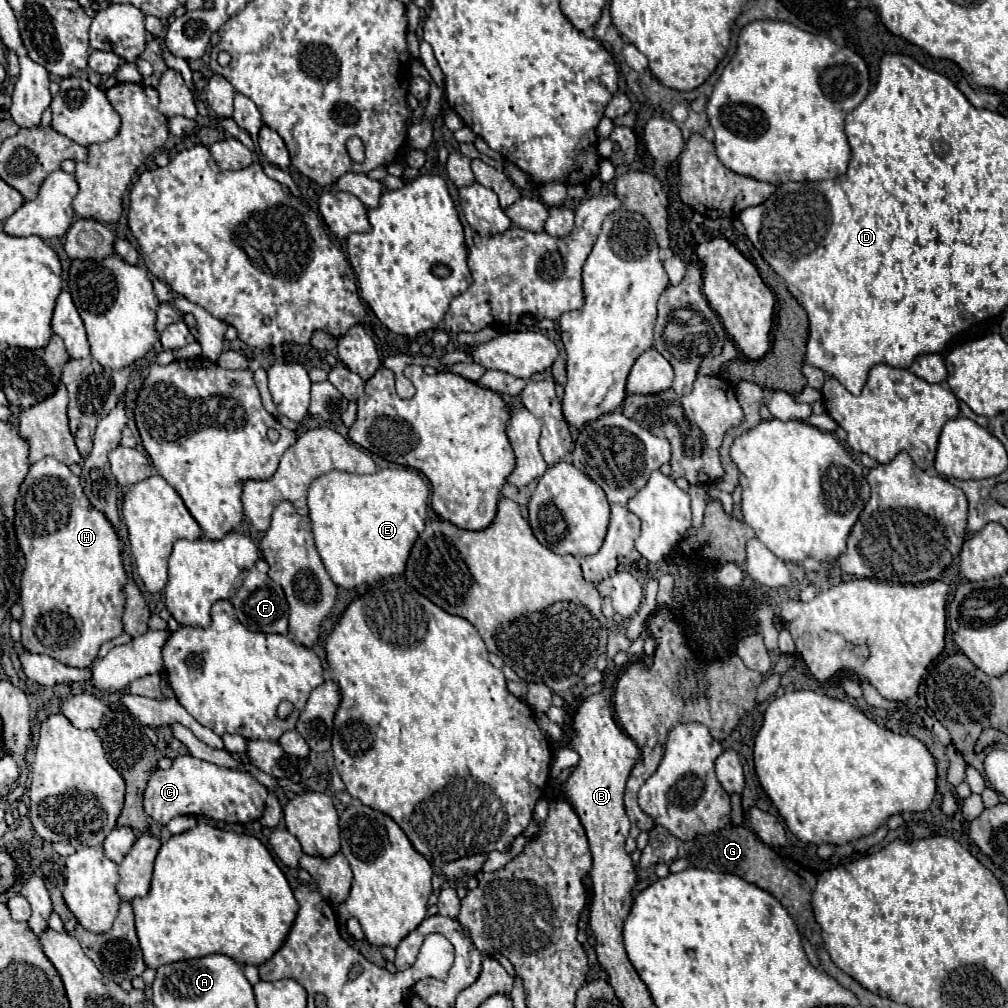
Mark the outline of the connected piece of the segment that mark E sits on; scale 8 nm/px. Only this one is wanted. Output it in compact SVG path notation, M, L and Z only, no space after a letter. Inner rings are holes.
M404 466L378 469L370 475L330 471L314 479L308 489L312 533L332 581L350 589L404 573L408 553L424 529L428 495L424 477Z

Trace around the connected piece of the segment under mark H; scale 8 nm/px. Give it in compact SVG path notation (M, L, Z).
M44 457L34 463L20 485L16 499L14 529L26 567L20 577L20 603L24 615L20 619L22 645L30 653L44 653L68 667L90 667L100 645L122 635L124 595L120 593L126 575L120 557L120 539L108 519L88 505L80 479L60 461Z

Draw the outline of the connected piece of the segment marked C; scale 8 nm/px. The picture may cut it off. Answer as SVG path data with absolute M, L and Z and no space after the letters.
M178 755L166 771L154 771L144 791L144 811L160 825L178 815L202 815L224 823L250 823L262 817L266 787L250 773L224 769L192 755Z

